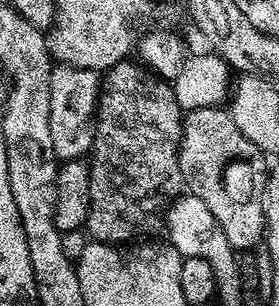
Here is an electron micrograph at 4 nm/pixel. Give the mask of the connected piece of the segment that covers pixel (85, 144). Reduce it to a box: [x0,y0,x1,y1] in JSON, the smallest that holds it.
[51,65,101,160]

